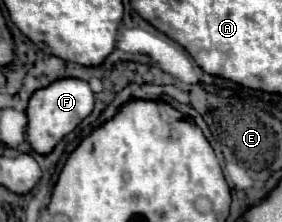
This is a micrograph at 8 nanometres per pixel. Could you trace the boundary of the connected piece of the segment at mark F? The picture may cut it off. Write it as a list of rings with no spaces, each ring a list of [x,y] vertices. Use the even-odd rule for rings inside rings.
[[[54,80],[50,88],[40,88],[28,100],[28,126],[26,126],[26,140],[38,154],[48,154],[54,146],[72,132],[94,108],[94,92],[90,90],[86,80]]]

